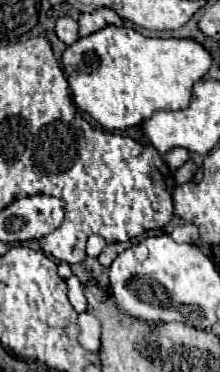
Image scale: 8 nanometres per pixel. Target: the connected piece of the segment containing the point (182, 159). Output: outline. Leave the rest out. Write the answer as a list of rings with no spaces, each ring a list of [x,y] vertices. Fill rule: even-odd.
[[[175,148],[175,150],[167,152],[167,154],[163,156],[163,160],[167,162],[167,166],[169,166],[171,170],[177,170],[179,166],[183,166],[183,164],[189,160],[189,152],[187,152],[185,148]]]

